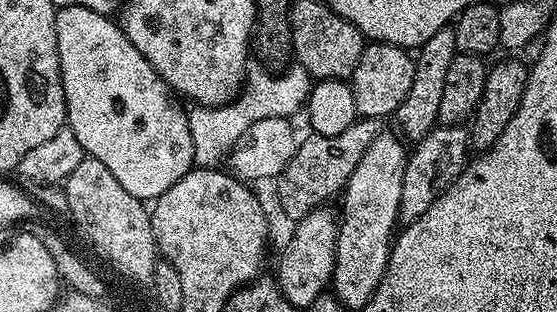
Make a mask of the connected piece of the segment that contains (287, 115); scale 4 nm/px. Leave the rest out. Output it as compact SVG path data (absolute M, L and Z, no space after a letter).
M256 61L246 72L246 82L231 103L221 107L193 106L188 111L190 141L192 142L192 162L202 167L216 167L227 160L238 145L242 133L254 125L254 121L266 121L266 117L292 119L305 110L308 94L312 92L314 80L306 69L298 65L288 65L273 73L265 64Z

